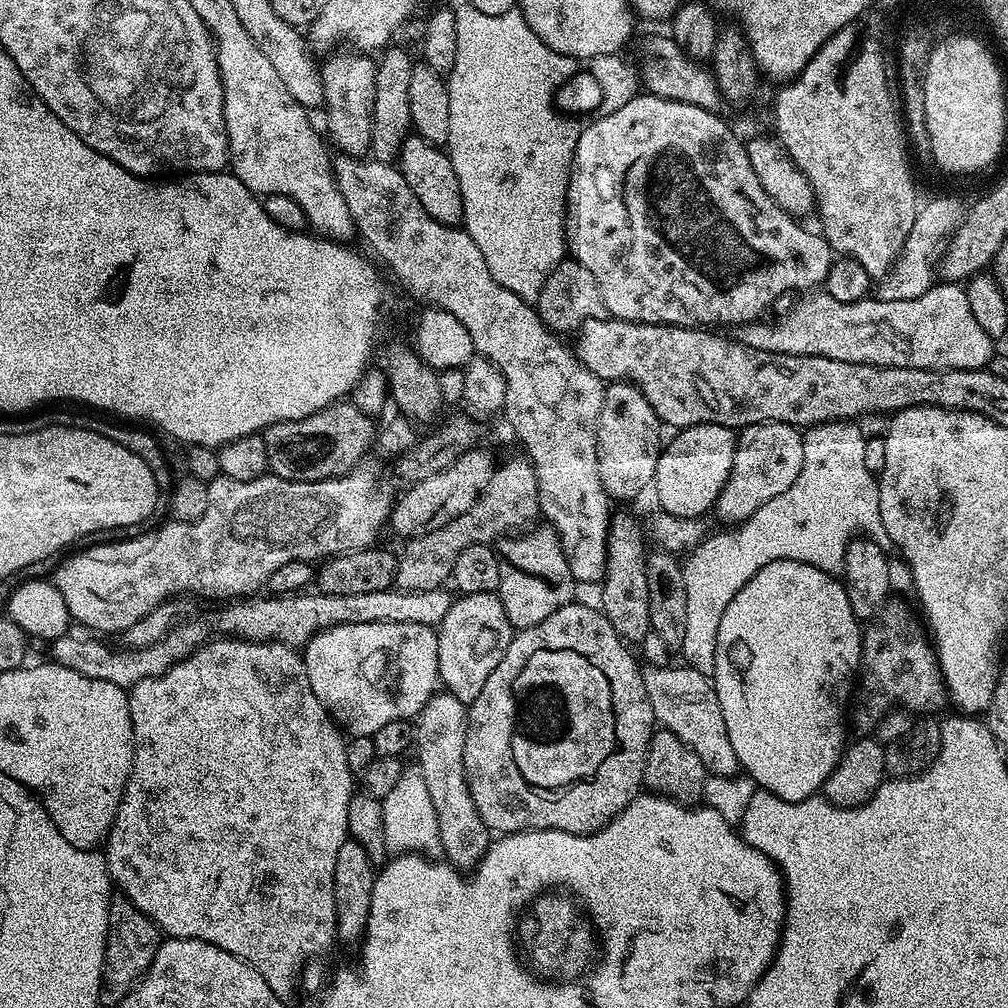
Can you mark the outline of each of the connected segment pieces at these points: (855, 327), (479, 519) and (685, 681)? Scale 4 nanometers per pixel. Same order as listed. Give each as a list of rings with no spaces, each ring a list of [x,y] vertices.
[[[938,282],[918,298],[898,301],[880,301],[873,297],[847,304],[838,302],[827,290],[816,290],[805,295],[777,324],[753,322],[739,329],[742,344],[767,352],[781,352],[795,356],[825,356],[838,362],[872,364],[883,368],[926,369],[948,371],[950,369],[985,369],[994,357],[996,349],[991,336],[978,324],[971,313],[967,291],[954,282]]]
[[[523,455],[516,456],[513,460],[508,460],[504,465],[497,467],[492,473],[490,482],[484,487],[484,493],[474,502],[474,506],[470,506],[470,510],[466,510],[466,514],[458,514],[458,518],[454,518],[450,522],[446,522],[446,526],[442,526],[438,530],[430,530],[421,536],[413,536],[407,541],[408,544],[404,549],[399,549],[398,559],[396,562],[396,582],[395,587],[402,592],[425,592],[426,590],[434,590],[449,583],[452,571],[454,570],[454,562],[458,562],[458,554],[462,550],[466,550],[466,546],[474,546],[475,544],[492,544],[501,538],[507,537],[509,534],[516,534],[519,528],[527,529],[535,516],[541,515],[540,510],[540,486],[536,481],[536,470],[531,460]]]
[[[648,666],[642,671],[642,682],[646,682],[646,694],[650,698],[652,714],[660,728],[677,734],[682,742],[702,758],[711,775],[734,776],[739,773],[737,755],[730,743],[726,722],[722,718],[722,706],[718,706],[718,694],[709,677],[687,666]]]

